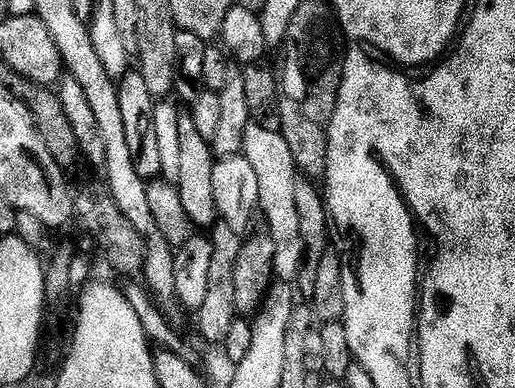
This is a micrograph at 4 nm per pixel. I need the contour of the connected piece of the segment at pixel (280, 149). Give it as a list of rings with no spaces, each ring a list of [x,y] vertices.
[[[249,124],[244,133],[242,157],[248,161],[257,177],[259,213],[268,221],[267,233],[273,242],[273,268],[281,283],[292,284],[302,273],[304,248],[300,245],[298,214],[294,208],[294,192],[298,188],[298,171],[286,148],[286,140],[275,129],[267,130],[264,124]]]

